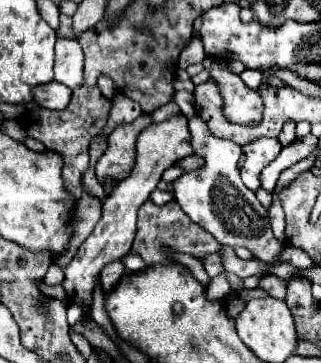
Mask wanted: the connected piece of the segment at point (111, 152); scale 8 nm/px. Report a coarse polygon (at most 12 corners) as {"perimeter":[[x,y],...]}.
{"perimeter":[[151,117],[123,123],[109,133],[97,179],[121,181],[135,163],[135,141]]}

